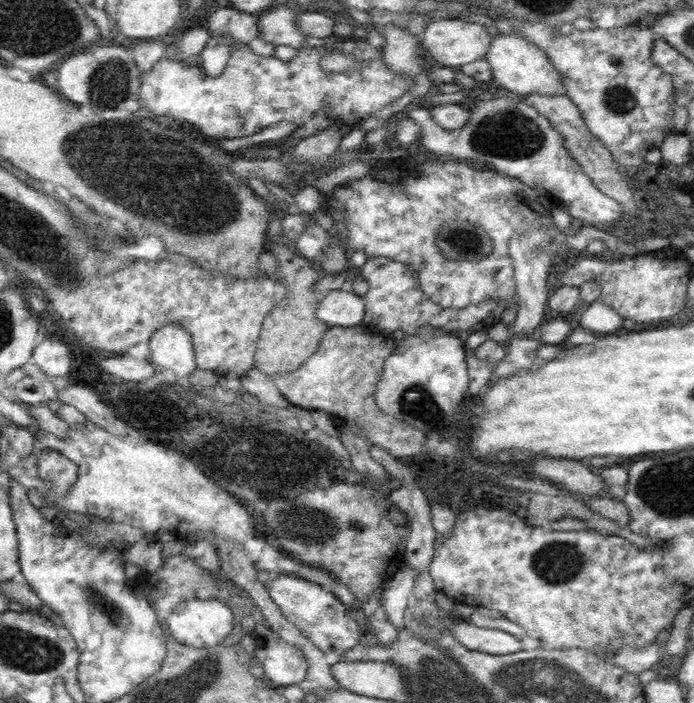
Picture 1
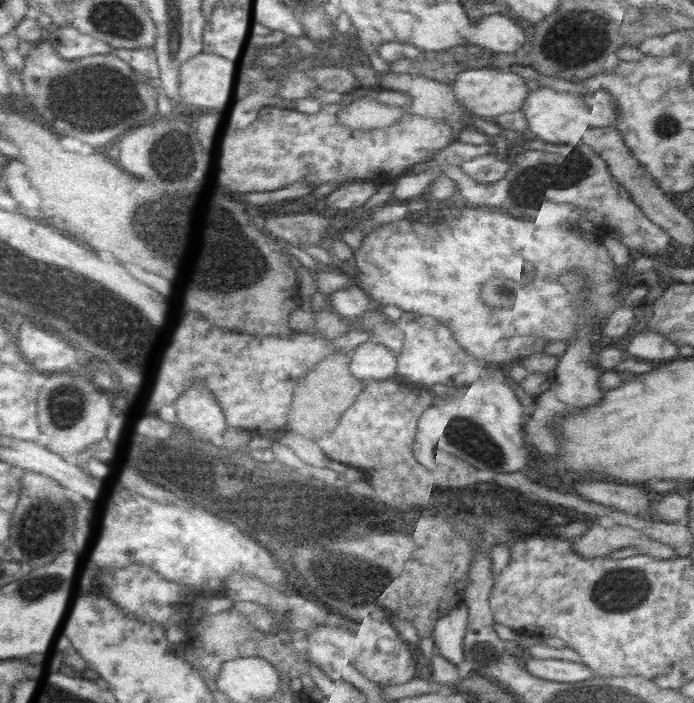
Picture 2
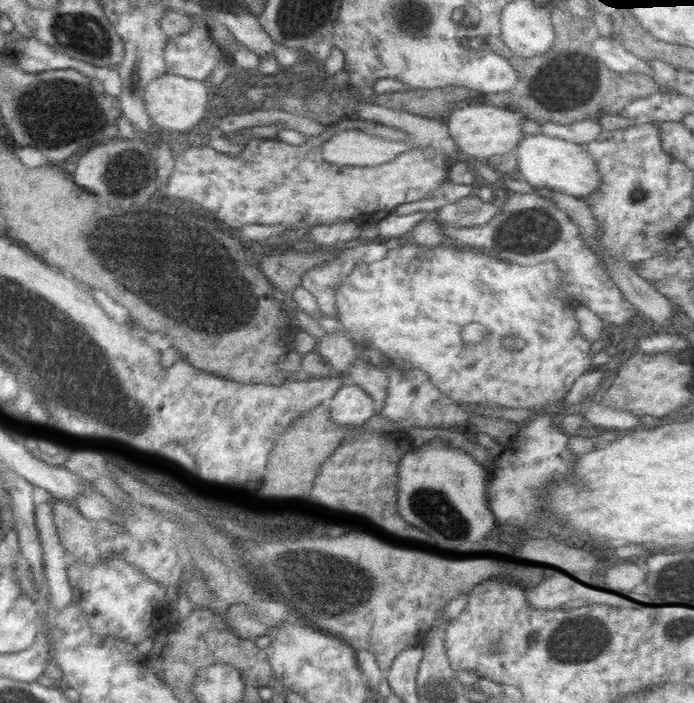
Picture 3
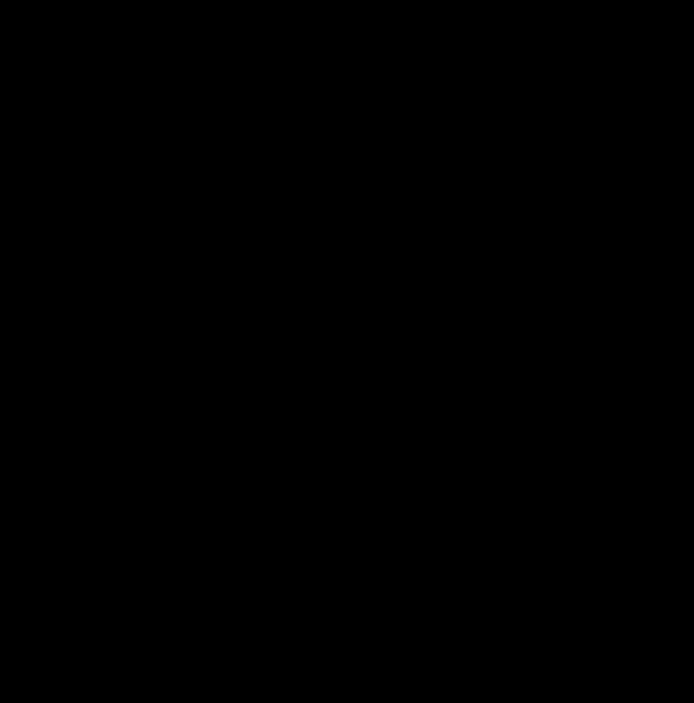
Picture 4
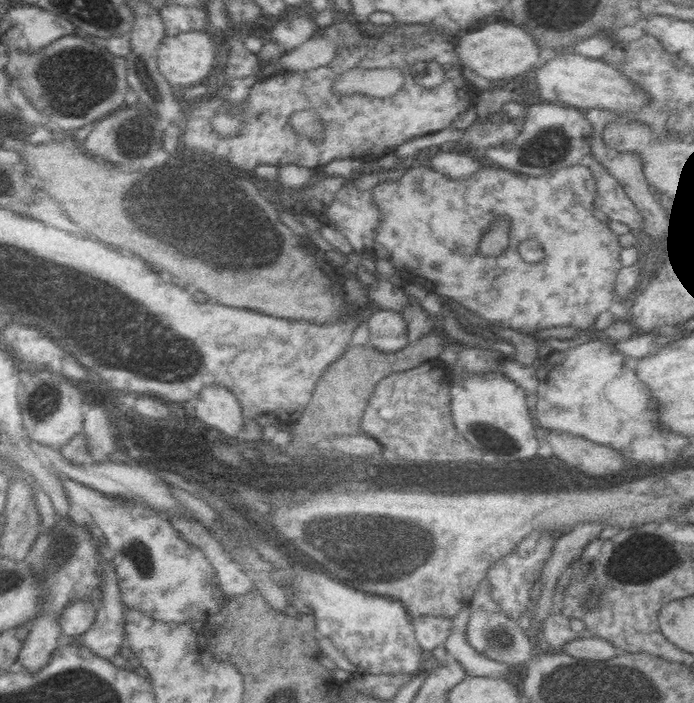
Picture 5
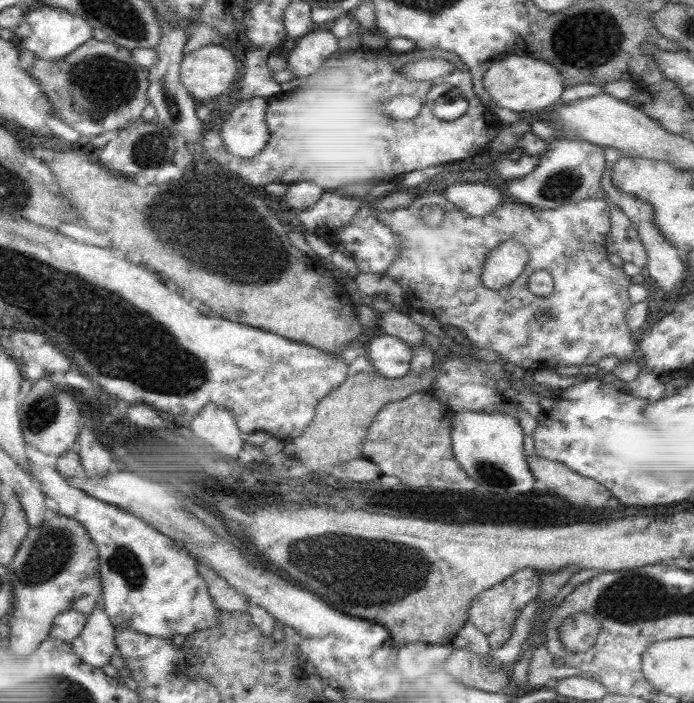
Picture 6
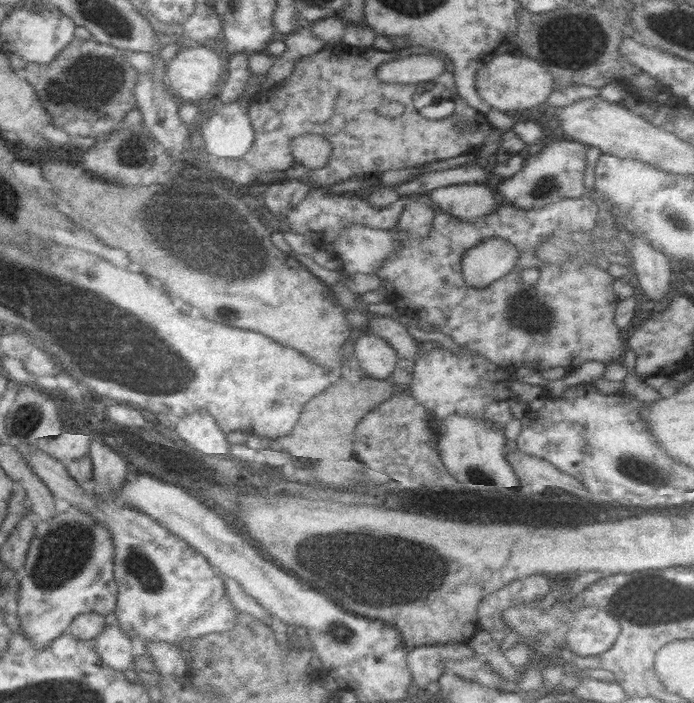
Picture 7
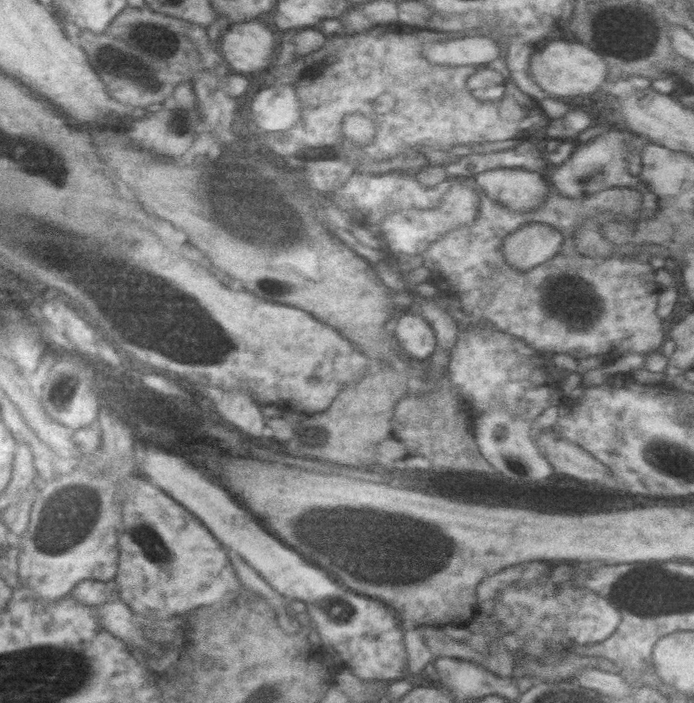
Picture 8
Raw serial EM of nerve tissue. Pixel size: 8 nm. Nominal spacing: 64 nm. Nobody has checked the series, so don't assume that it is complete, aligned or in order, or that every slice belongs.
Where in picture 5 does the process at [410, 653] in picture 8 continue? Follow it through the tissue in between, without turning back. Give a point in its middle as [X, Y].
[429, 632]

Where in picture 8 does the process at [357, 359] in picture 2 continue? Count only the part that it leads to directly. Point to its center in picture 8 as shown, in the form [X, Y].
[412, 334]

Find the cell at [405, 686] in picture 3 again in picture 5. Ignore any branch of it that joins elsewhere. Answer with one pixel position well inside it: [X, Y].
[475, 665]

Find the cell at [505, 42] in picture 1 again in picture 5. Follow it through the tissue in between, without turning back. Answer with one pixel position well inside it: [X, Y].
[587, 84]

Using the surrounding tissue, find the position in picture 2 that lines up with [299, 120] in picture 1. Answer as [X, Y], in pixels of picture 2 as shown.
[328, 175]

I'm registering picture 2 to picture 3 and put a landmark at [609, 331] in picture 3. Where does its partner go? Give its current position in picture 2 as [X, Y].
[644, 264]

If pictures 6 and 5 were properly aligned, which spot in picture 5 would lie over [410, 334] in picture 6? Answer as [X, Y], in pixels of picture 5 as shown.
[404, 308]

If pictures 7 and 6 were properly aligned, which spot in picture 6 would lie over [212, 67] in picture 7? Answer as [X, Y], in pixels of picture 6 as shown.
[226, 67]

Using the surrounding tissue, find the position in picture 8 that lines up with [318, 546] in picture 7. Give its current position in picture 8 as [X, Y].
[322, 522]

